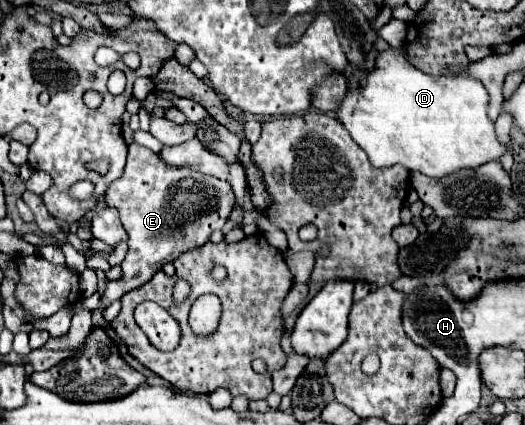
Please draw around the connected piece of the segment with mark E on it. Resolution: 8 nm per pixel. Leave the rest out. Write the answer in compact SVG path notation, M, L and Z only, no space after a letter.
M137 143L129 145L127 167L121 179L107 189L105 203L119 209L121 223L129 235L129 251L121 263L121 281L109 281L99 307L121 299L127 291L145 285L163 265L173 263L187 251L203 247L213 231L223 229L235 205L233 191L227 181L201 175L193 169L171 169L157 155Z

